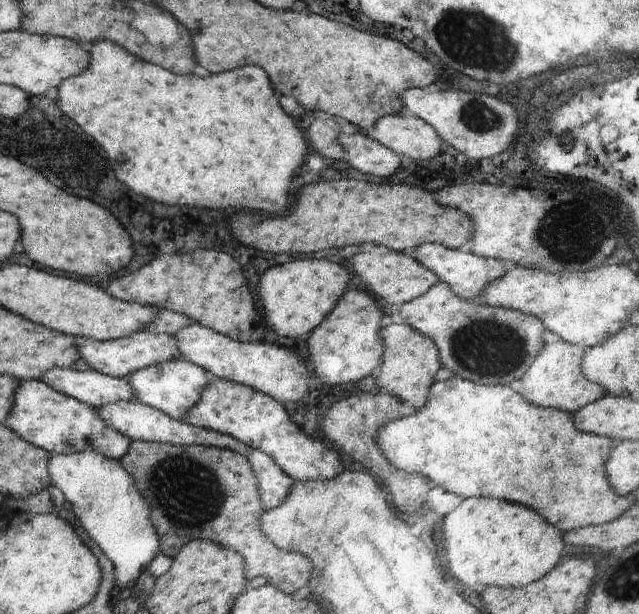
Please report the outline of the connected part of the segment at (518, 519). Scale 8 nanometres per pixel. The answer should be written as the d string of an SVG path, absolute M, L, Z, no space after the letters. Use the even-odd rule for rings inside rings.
M466 498L442 524L448 568L462 584L482 592L484 586L518 588L548 574L562 552L562 538L538 512L494 498Z

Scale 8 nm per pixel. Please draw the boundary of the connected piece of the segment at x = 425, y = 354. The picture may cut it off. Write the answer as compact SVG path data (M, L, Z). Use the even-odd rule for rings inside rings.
M405 323L384 326L380 335L384 342L384 356L381 374L375 375L379 391L385 396L396 397L399 402L420 408L426 402L428 386L434 382L434 376L441 368L436 344Z

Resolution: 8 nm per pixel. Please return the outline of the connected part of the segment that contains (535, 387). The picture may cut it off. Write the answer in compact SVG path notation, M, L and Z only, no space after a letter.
M554 342L554 344L546 344L544 350L540 350L540 354L532 361L532 366L528 368L528 372L522 376L522 386L520 386L520 394L538 406L550 406L550 408L558 408L558 410L566 410L566 412L576 412L578 408L598 400L602 396L602 388L598 384L592 386L590 380L584 378L582 370L580 370L580 362L582 362L582 348L580 346L572 346L568 342Z

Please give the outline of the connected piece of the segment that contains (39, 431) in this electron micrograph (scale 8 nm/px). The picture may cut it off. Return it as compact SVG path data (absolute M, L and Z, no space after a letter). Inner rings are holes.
M26 379L16 388L12 410L5 425L14 430L24 442L46 449L50 454L68 455L72 452L96 452L112 460L122 461L132 440L108 426L96 409L76 400L45 382Z

